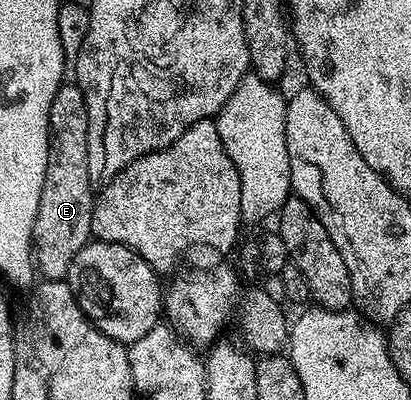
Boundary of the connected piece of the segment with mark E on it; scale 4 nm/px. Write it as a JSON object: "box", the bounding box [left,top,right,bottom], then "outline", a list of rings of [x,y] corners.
{"box":[32,84,96,279],"outline":[[[63,84],[56,96],[52,96],[48,168],[34,221],[32,257],[43,279],[65,279],[72,260],[76,260],[76,252],[91,241],[95,197],[96,190],[88,176],[88,108],[84,104],[84,92],[77,84]]]}

